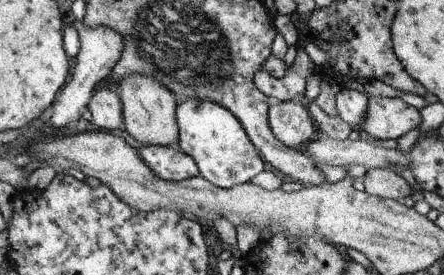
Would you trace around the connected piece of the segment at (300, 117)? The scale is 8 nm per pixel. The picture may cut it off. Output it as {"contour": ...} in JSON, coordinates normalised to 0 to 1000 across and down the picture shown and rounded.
{"contour":[[[658,364],[610,375],[606,458],[642,531],[676,538],[714,495],[696,400],[667,382]]]}

